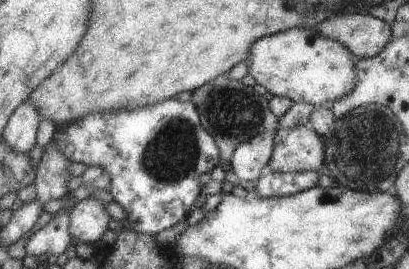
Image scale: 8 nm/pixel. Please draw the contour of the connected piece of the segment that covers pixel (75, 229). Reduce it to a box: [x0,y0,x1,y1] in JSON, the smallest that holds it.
[67,198,109,245]

